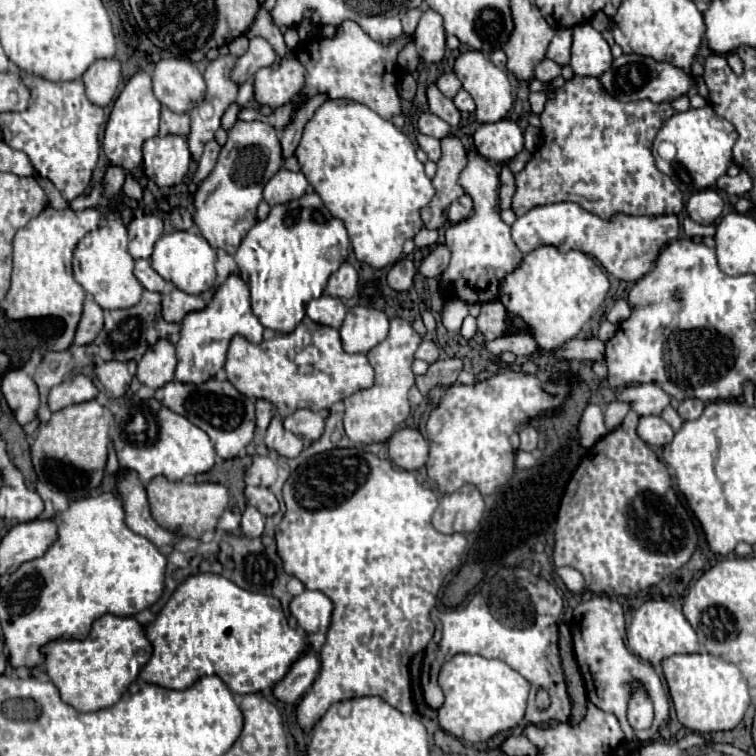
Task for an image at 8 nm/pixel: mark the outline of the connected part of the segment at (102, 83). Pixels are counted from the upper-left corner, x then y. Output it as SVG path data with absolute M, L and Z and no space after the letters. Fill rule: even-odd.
M117 58L95 60L83 74L87 98L97 106L107 106L121 82L121 62Z

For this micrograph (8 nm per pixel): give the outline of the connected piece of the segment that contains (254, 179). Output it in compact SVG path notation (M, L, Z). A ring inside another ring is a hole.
M261 120L253 122L235 122L235 126L227 132L227 144L223 146L215 170L201 182L195 192L195 214L193 220L201 230L203 238L213 246L229 252L231 256L237 252L241 240L249 232L249 228L257 222L255 210L263 200L263 186L277 174L281 168L281 144L277 138L277 130Z

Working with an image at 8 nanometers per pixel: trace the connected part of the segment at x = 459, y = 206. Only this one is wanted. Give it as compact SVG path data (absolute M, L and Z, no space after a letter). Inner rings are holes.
M463 194L461 198L457 198L457 202L451 204L451 208L449 208L449 222L451 224L457 224L457 222L465 220L471 214L471 208L473 208L471 196L469 194Z

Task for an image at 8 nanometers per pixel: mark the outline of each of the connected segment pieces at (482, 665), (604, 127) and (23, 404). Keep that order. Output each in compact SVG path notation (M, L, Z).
M457 654L439 672L445 704L439 708L439 726L465 742L487 742L499 732L515 728L525 716L529 696L527 680L501 660L473 654Z
M575 76L565 82L563 88L557 88L555 98L547 100L541 114L541 148L527 162L527 168L515 174L517 192L511 204L513 212L523 216L535 206L575 202L603 220L615 214L681 214L685 206L683 194L669 176L657 170L651 154L657 130L673 114L675 110L669 102L617 102L609 94L601 94L597 78Z
M21 368L9 370L3 376L1 392L19 424L27 424L35 418L39 408L39 392L33 378L27 376Z

